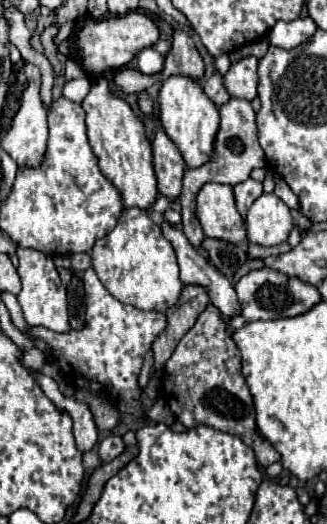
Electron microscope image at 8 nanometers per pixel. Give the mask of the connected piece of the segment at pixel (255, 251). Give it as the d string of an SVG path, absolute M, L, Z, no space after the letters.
M249 245L247 247L247 253L249 253L249 257L253 257L253 259L261 259L261 257L269 257L269 255L275 255L275 253L281 253L281 249L277 249L277 247L261 247L261 245Z

